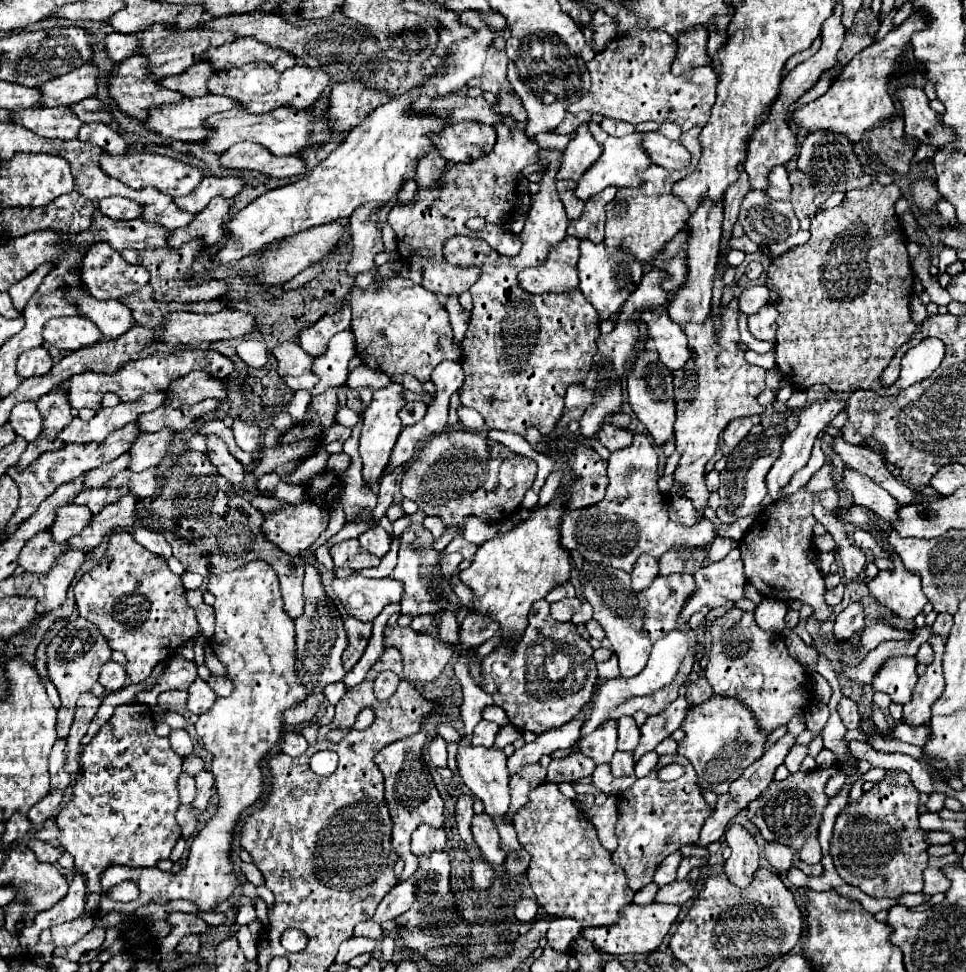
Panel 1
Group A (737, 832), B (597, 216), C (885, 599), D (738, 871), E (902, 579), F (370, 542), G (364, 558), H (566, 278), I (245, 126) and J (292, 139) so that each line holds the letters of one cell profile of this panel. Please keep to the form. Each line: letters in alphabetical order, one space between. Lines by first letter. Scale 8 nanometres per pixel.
A D
B
C E
F
G
H
I J

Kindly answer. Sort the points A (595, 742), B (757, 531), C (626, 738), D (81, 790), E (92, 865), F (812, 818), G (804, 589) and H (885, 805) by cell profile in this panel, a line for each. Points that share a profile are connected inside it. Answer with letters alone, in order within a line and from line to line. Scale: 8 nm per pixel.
A
B G
C
D E
F
H

